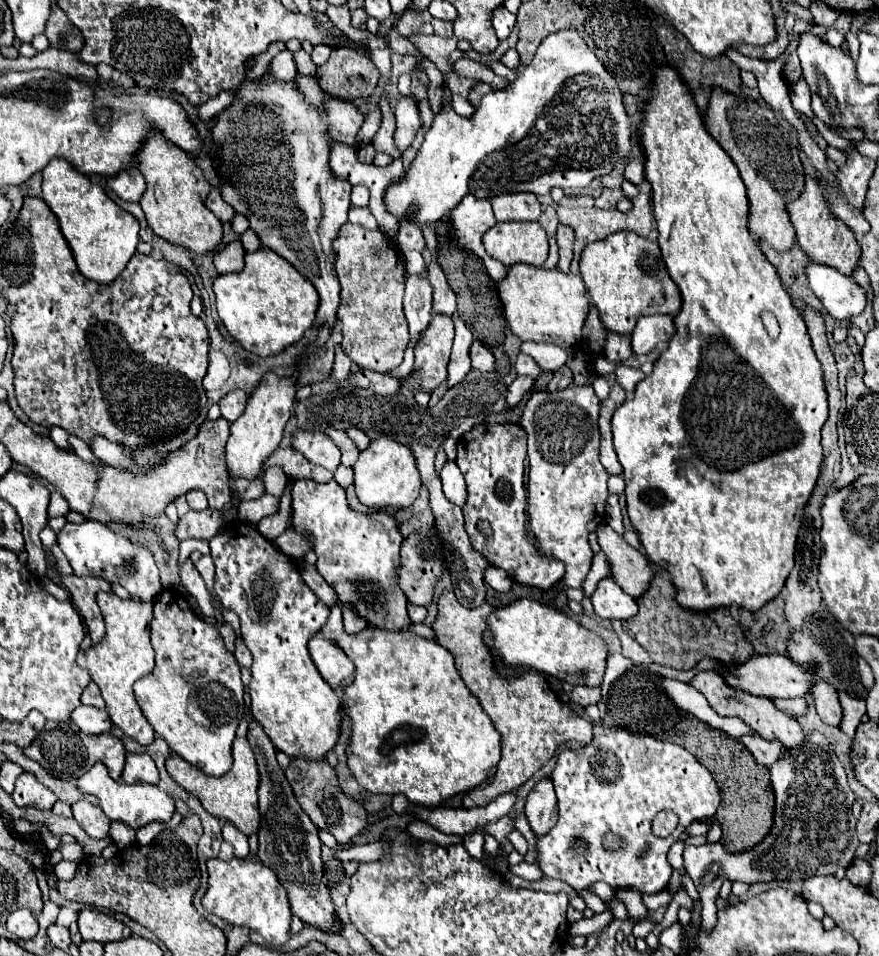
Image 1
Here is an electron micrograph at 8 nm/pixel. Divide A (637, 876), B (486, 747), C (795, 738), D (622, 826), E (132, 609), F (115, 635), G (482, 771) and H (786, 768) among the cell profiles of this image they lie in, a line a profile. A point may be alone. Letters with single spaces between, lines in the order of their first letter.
A D
B G
C
E F
H

